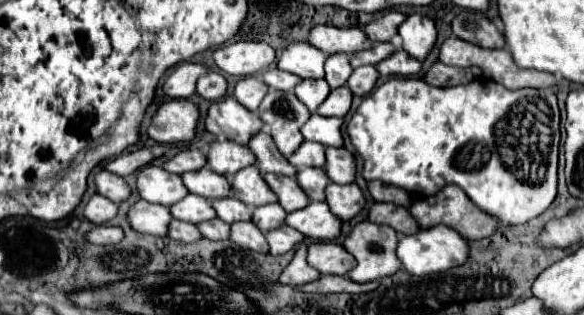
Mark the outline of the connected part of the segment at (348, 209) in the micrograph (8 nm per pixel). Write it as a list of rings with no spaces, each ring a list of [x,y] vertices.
[[[329,183],[325,189],[325,203],[331,207],[331,213],[341,221],[353,219],[365,205],[365,197],[355,183],[337,185]]]

